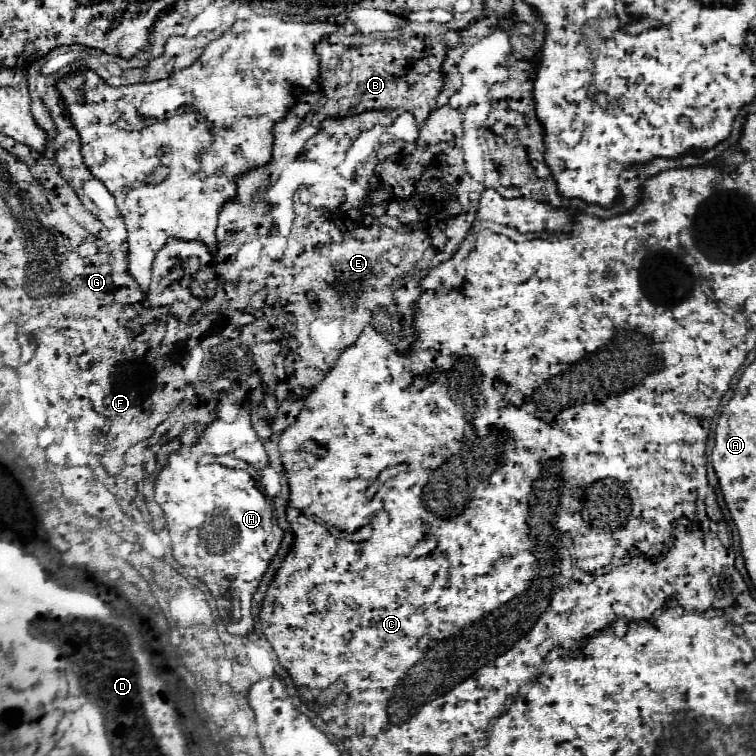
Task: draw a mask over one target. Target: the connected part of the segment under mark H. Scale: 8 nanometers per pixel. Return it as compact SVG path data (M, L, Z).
M243 401L239 415L233 423L225 423L223 419L215 419L213 423L207 425L207 429L203 431L201 439L189 447L187 457L183 457L181 453L171 453L167 457L165 467L157 473L155 479L155 501L161 505L165 519L167 519L167 529L173 541L173 557L179 565L183 567L197 567L201 569L201 579L205 577L205 573L217 573L221 577L229 579L229 587L227 589L237 589L239 593L239 607L235 607L235 615L225 615L225 623L227 623L227 631L233 635L247 635L253 629L253 617L251 617L251 599L253 593L257 591L263 573L267 571L271 559L275 557L275 553L279 551L281 539L283 539L283 529L277 523L275 517L275 509L273 509L273 501L269 495L265 495L263 491L257 491L259 481L241 469L231 469L231 467L221 467L217 463L203 463L205 455L233 455L243 459L245 463L249 463L253 469L263 469L269 463L269 457L265 453L263 443L259 441L253 423L249 419L249 403Z

